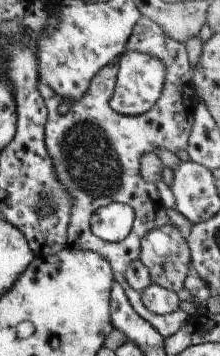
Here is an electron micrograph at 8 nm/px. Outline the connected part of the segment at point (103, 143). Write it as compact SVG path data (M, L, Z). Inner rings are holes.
M141 16L135 24L131 35L126 43L127 52L146 51L148 54L154 55L163 61L165 67L165 85L163 91L157 99L157 103L145 114L139 116L126 116L117 113L110 104L111 96L116 86L116 77L118 74L118 63L108 63L103 69L94 75L90 86L87 88L83 98L70 103L67 110L61 111L62 99L59 94L56 94L52 87L45 82L38 82L38 90L43 96L45 105L48 109L47 121L45 124L46 148L50 155L51 161L54 163L55 173L61 182L61 185L70 193L72 208L70 211L70 220L68 225L68 238L66 239L66 247L72 250L91 250L108 259L115 281L120 283L124 289L128 302L135 312L145 319L164 339L170 337L180 331L190 318L185 311L178 310L169 314L155 315L147 310L147 307L141 302L139 292L133 290L126 278L127 268L134 260L138 260L140 253L141 239L155 228L161 228L163 225L170 223L169 217L165 213L165 208L161 203L156 185L146 183L139 173L139 159L141 155L154 152L155 149L168 149L175 154L175 151L186 151L188 147L189 135L194 121L195 107L200 101L196 96L196 92L192 87L192 71L188 59L188 51L186 44L170 38L165 33L165 30L148 17ZM113 202L123 202L133 208L134 219L132 225L132 233L120 242L108 242L97 237L91 226L91 217L95 211L103 206L108 206Z

